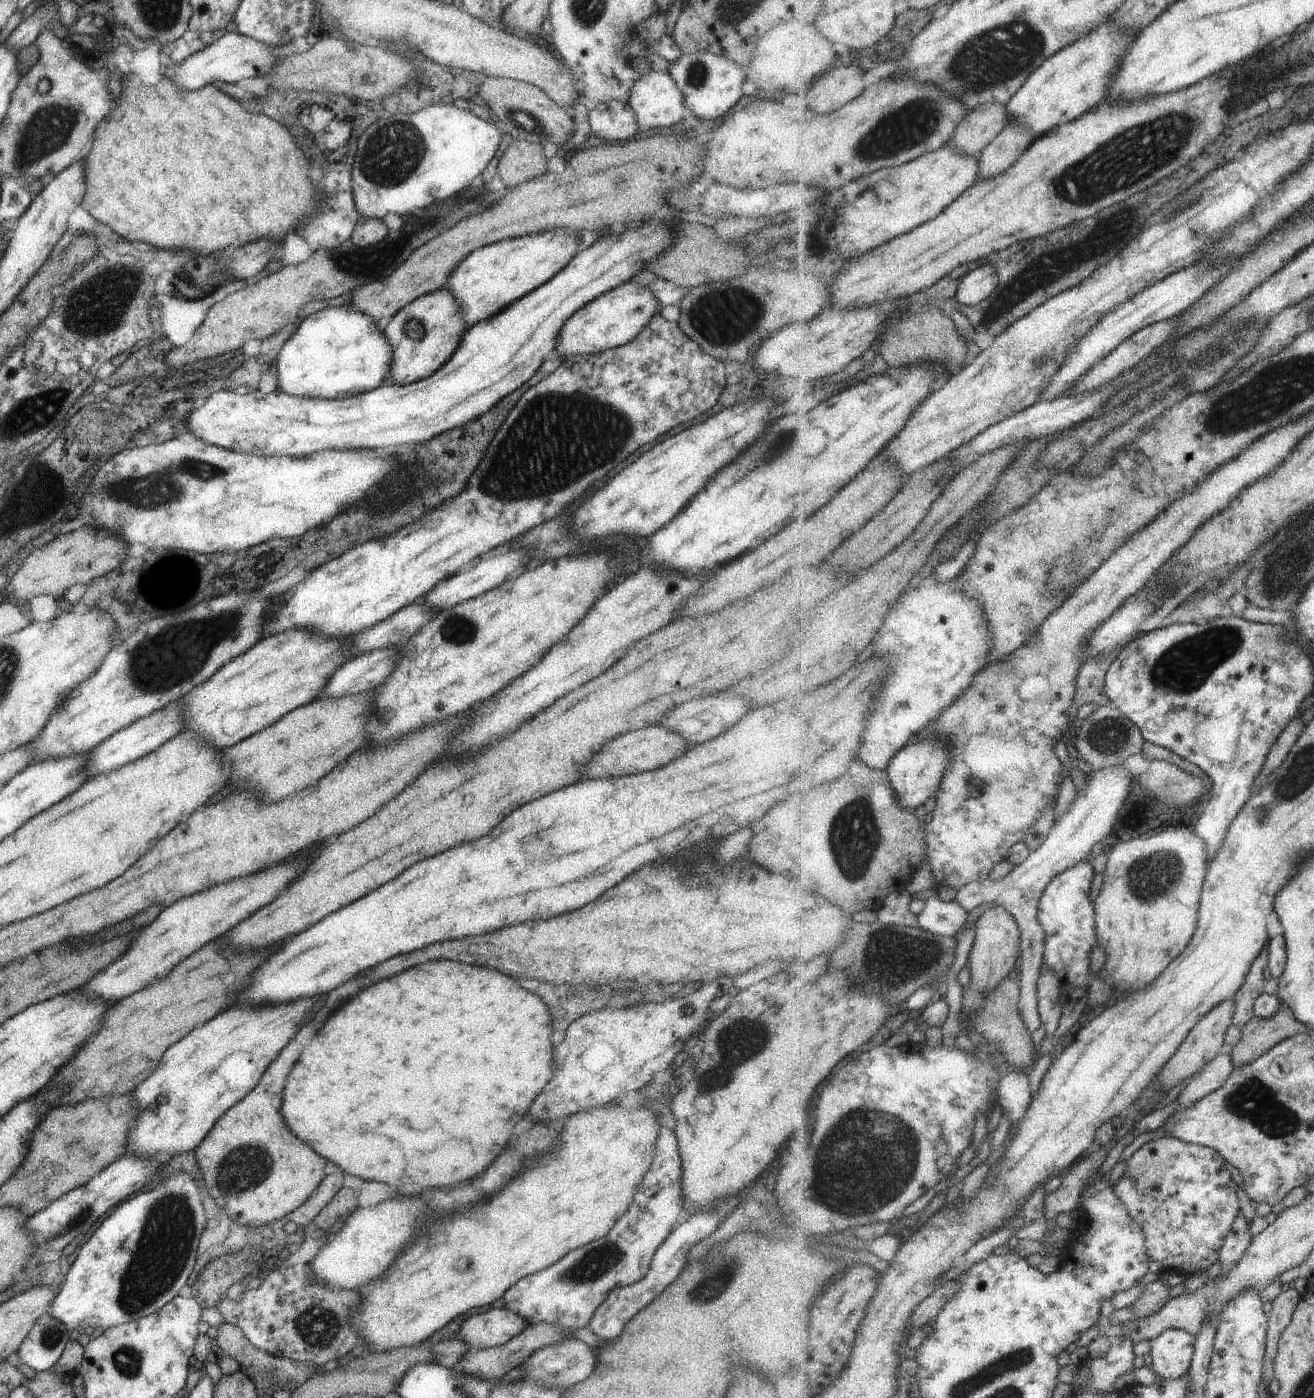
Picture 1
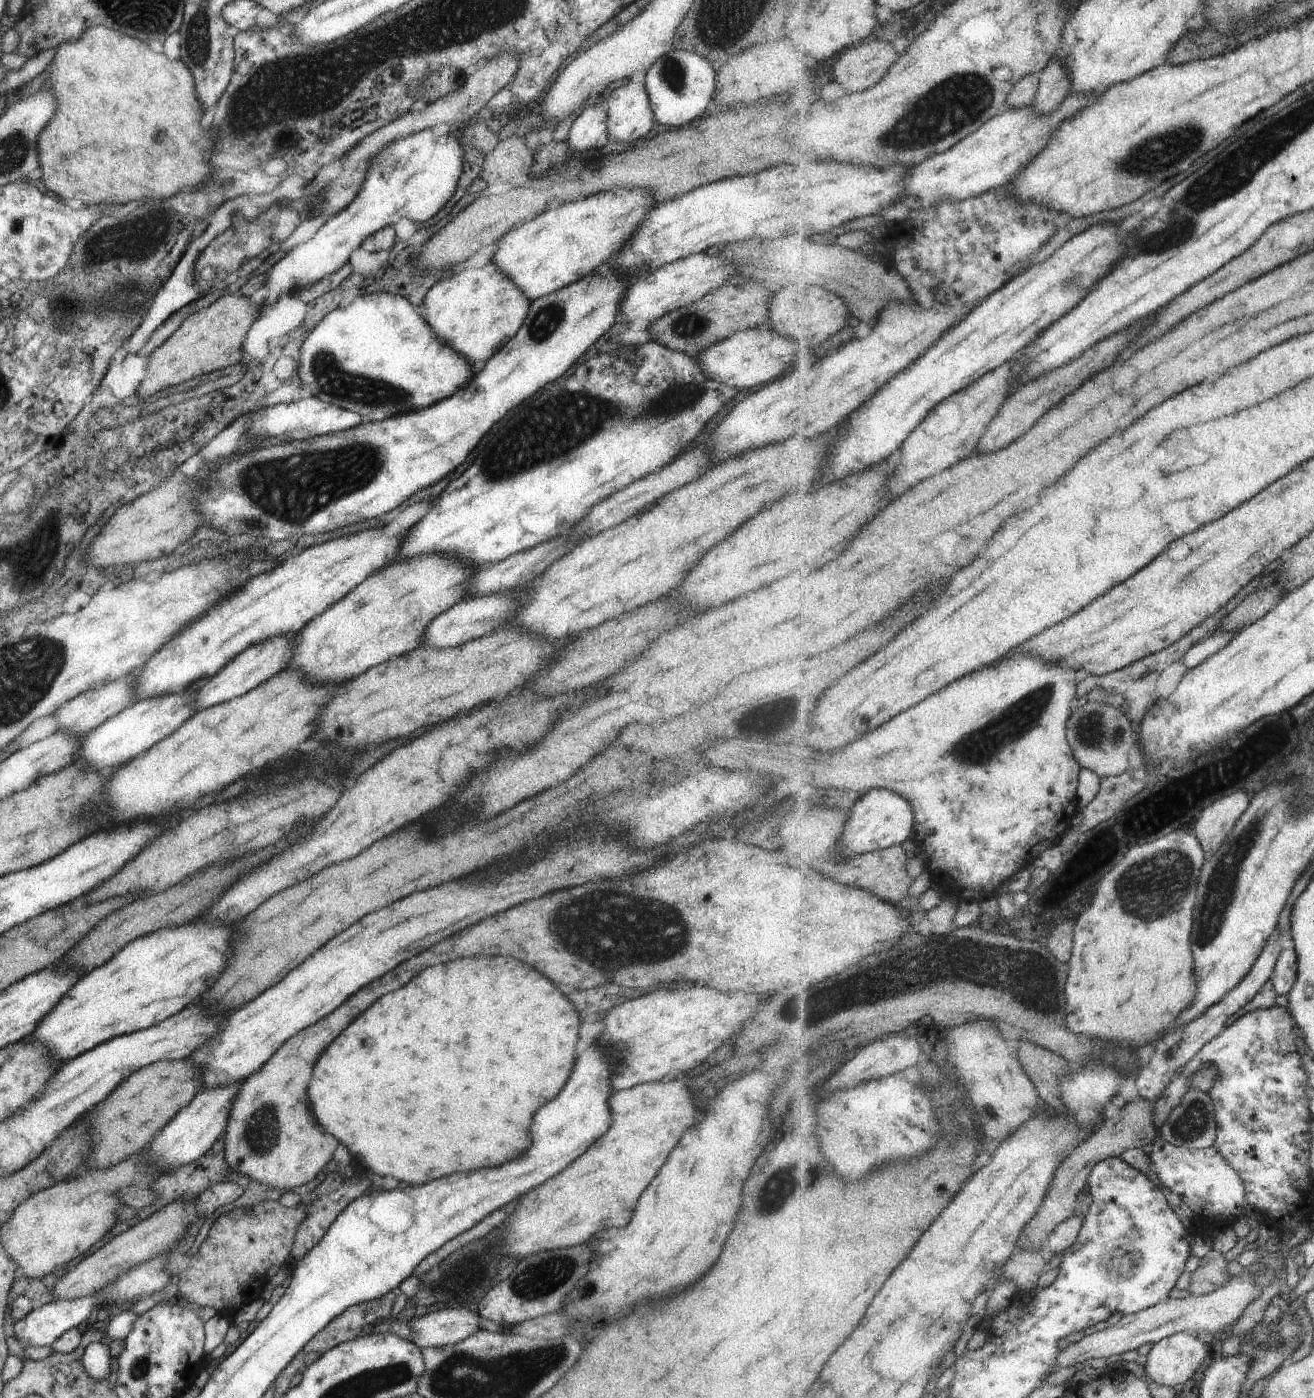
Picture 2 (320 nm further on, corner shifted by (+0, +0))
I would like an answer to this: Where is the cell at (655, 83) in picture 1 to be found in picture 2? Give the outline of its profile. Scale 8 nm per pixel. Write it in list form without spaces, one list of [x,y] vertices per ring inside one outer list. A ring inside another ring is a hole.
[[[627,81],[627,84],[612,90],[603,104],[607,113],[609,139],[626,143],[639,142],[653,126],[654,116],[641,83]]]

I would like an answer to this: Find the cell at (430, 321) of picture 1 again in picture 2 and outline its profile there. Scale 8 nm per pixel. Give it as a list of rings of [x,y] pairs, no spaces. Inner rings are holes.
[[[491,261],[476,268],[470,267],[450,278],[439,279],[428,291],[422,300],[425,306],[425,322],[434,330],[436,337],[447,343],[453,350],[463,355],[469,362],[473,360],[487,360],[496,353],[523,324],[530,301],[523,291]]]

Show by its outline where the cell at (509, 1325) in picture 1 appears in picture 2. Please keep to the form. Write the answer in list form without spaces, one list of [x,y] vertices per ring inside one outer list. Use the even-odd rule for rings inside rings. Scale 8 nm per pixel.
[[[443,1308],[413,1318],[410,1338],[420,1349],[455,1344],[478,1329],[478,1315],[466,1308]]]

